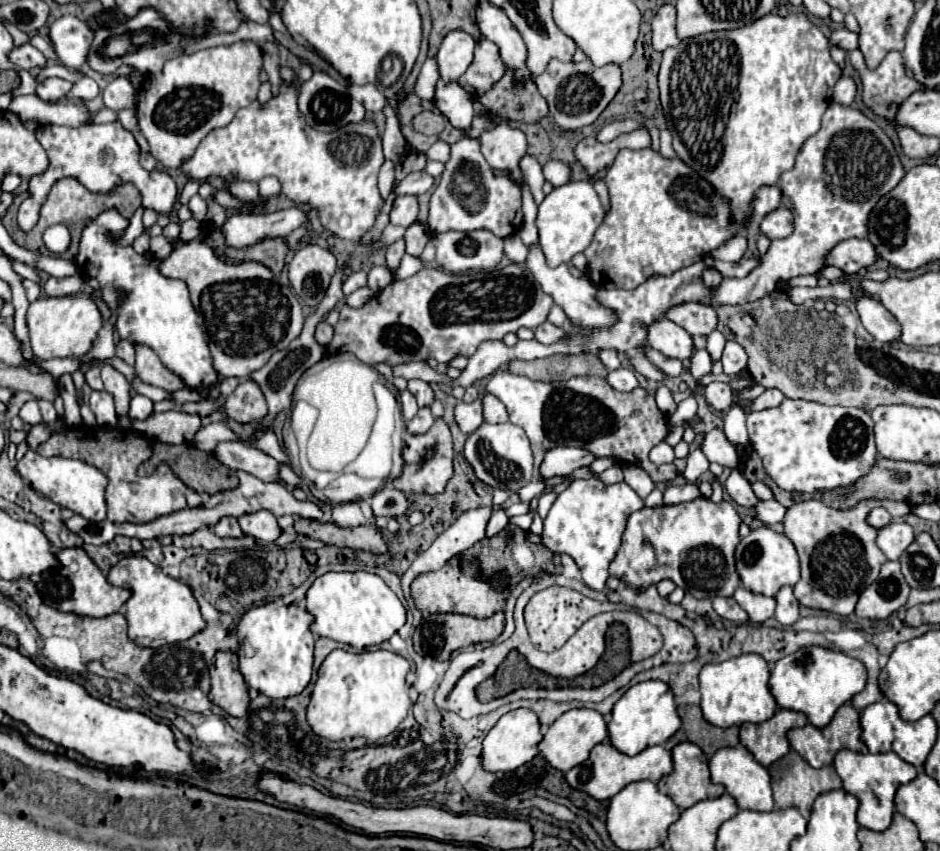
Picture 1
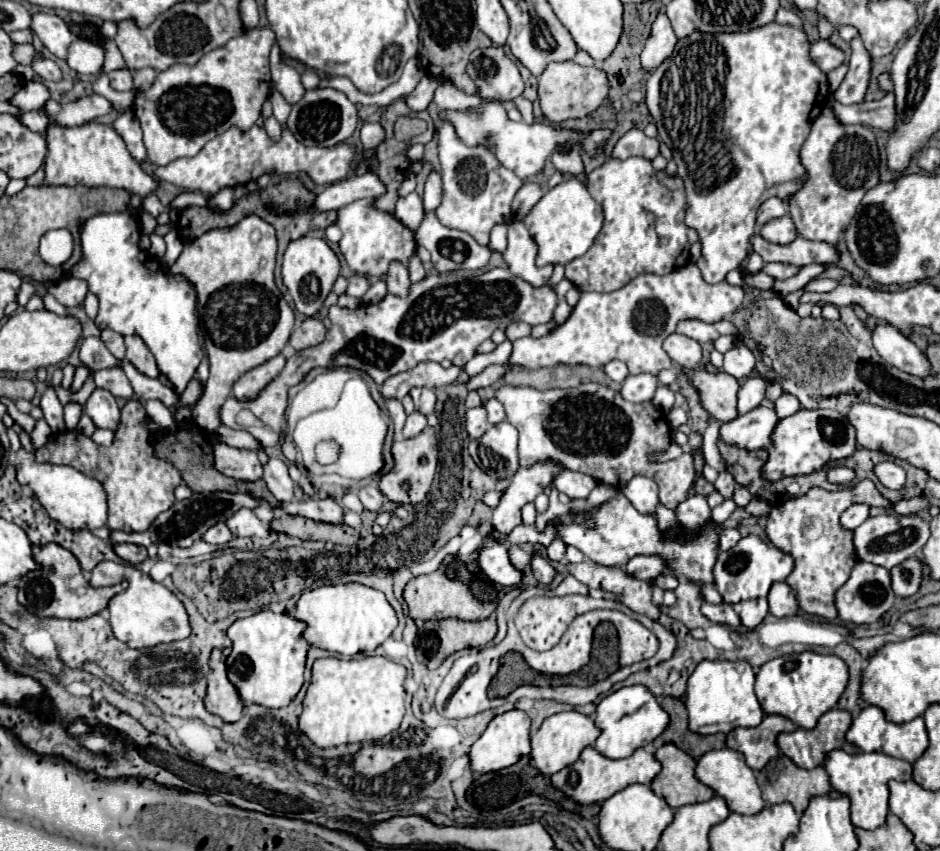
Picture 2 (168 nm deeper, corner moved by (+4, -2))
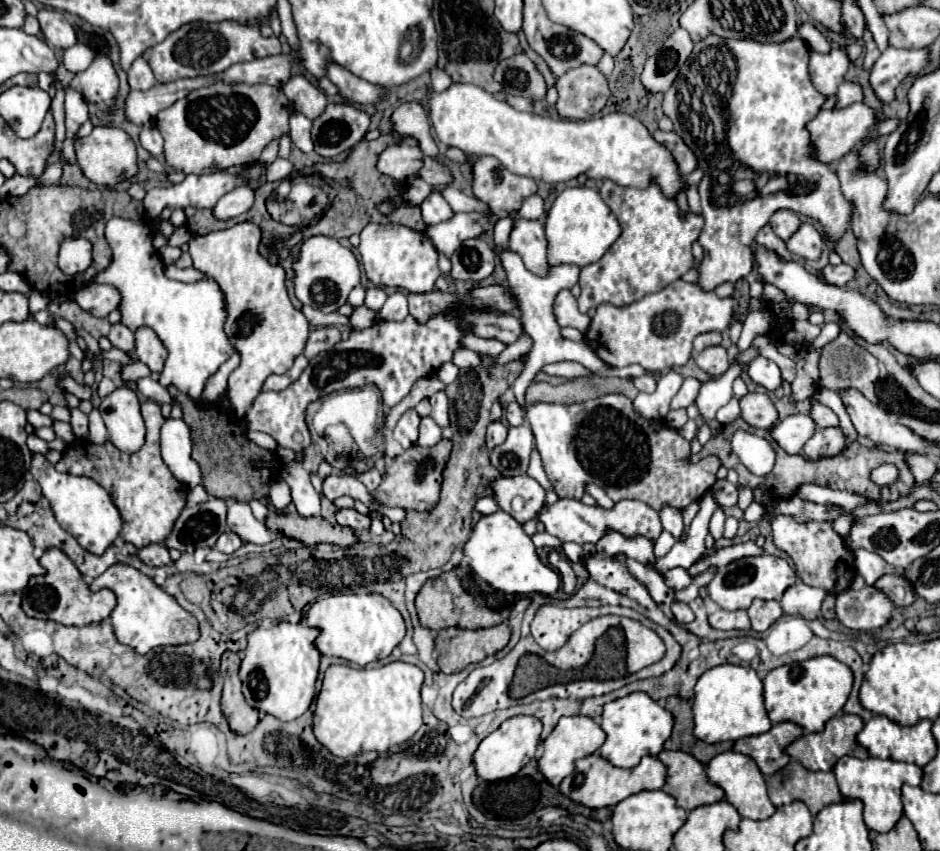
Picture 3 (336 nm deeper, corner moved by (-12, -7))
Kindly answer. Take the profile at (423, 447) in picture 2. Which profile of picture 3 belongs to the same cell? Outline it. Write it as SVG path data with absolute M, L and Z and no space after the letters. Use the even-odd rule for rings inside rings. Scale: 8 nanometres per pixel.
M442 439L434 447L418 447L412 445L402 455L396 455L394 459L386 457L386 477L376 489L374 497L388 507L402 507L412 511L432 511L438 505L438 491L442 485L442 471L450 459L452 441Z

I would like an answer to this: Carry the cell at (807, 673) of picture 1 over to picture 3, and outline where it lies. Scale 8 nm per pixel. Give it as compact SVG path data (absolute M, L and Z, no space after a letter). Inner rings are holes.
M812 657L802 663L790 663L772 669L764 679L764 703L774 723L792 721L806 731L822 731L824 723L838 715L848 701L854 675L848 665L834 657Z

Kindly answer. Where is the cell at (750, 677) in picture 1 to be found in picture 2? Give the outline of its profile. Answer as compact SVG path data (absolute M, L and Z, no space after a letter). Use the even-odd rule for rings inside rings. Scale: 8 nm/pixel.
M702 660L686 688L686 708L688 708L688 728L696 734L728 734L738 726L758 726L764 718L760 702L754 694L754 672L744 660Z

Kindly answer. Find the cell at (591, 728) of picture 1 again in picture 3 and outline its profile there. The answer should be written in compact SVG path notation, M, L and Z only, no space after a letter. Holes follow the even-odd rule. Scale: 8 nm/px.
M580 715L562 717L558 721L558 725L554 727L554 731L544 741L544 755L538 759L538 769L556 787L556 785L560 785L560 781L564 777L568 777L574 771L578 759L596 753L604 741L606 741L606 733L602 731L602 727L592 717L580 717Z

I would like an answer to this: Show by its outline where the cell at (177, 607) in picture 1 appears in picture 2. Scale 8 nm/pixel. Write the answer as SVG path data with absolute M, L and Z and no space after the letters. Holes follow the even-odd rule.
M100 562L92 570L90 586L96 584L112 586L112 584L120 584L122 580L128 582L128 588L112 596L112 600L108 602L108 612L110 612L108 622L118 640L122 640L128 648L148 648L162 642L184 640L190 636L190 624L188 624L188 614L184 610L184 604L166 586L154 582L148 574L140 572L138 568L130 564Z

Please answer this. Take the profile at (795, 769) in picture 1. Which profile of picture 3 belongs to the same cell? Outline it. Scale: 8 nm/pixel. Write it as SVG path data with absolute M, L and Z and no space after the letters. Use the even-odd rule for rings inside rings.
M790 761L780 773L778 773L778 779L774 775L766 777L766 783L768 783L768 795L770 795L770 801L780 807L780 803L792 803L792 801L802 801L806 803L806 807L810 809L812 815L816 815L820 809L824 809L826 805L830 803L840 803L842 801L842 795L838 791L838 785L836 785L836 777L832 771L824 773L824 771L808 771L804 769L798 761Z

